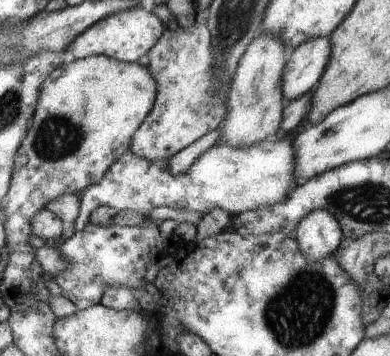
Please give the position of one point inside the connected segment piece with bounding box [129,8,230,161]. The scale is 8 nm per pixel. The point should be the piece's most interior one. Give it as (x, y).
(190, 103)

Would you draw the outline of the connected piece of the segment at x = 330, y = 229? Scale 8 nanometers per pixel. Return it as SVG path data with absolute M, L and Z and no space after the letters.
M324 209L307 214L293 233L300 250L313 263L332 256L345 236L337 218Z

